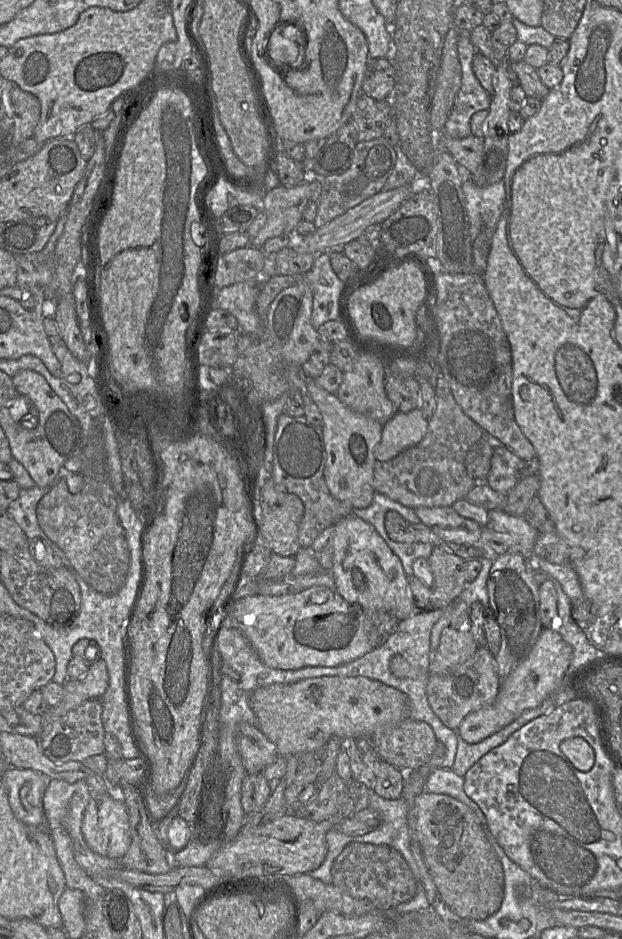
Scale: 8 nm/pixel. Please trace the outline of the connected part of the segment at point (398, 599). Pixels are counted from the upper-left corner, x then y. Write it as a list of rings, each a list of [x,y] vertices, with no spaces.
[[[353,511],[333,525],[333,566],[330,570],[336,591],[349,603],[359,605],[365,612],[384,610],[403,621],[415,612],[416,608],[408,585],[408,576],[397,555],[389,548],[376,529]]]

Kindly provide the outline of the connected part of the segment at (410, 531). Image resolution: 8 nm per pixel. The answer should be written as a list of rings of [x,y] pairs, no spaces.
[[[388,511],[385,515],[385,529],[391,539],[401,543],[416,543],[417,540],[433,546],[444,541],[425,524],[411,523],[396,511]]]

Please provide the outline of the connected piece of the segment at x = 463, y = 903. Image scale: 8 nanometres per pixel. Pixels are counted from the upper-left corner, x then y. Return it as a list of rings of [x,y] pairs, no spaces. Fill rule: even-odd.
[[[422,792],[409,807],[407,820],[446,906],[463,919],[484,920],[494,914],[503,900],[505,874],[474,811],[450,795]]]

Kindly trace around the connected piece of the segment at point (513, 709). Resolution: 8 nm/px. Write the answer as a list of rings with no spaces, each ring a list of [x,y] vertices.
[[[544,628],[525,660],[501,681],[495,700],[462,721],[456,729],[459,738],[469,744],[478,743],[509,725],[525,710],[537,707],[565,685],[569,687],[577,673],[576,670],[567,676],[571,658],[572,647],[559,632]]]

